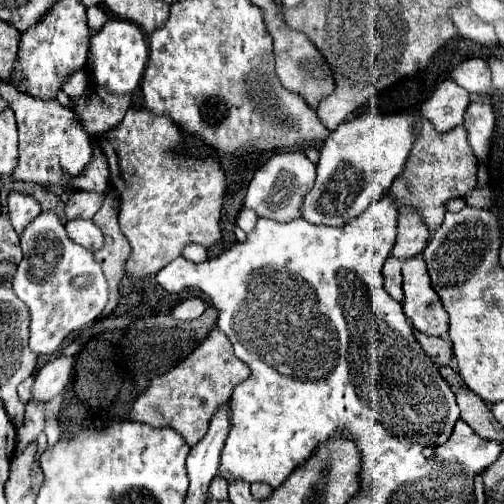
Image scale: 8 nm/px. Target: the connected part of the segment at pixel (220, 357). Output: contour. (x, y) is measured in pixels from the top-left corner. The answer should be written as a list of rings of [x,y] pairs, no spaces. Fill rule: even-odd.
[[[214,328],[208,338],[186,358],[186,362],[174,366],[170,372],[156,378],[152,386],[148,386],[148,390],[134,402],[130,416],[132,420],[148,422],[152,426],[172,426],[192,446],[204,438],[212,414],[230,398],[232,390],[244,382],[248,374],[250,368],[234,356],[226,334]]]

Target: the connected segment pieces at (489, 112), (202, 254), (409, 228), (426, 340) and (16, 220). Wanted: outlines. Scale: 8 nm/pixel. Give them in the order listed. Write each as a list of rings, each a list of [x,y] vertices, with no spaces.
[[[470,102],[466,118],[464,118],[464,126],[468,130],[468,142],[474,150],[474,154],[480,160],[484,160],[488,154],[490,138],[492,138],[496,127],[496,116],[492,106]]]
[[[188,244],[182,252],[184,258],[192,260],[192,262],[206,262],[208,260],[208,252],[204,246],[196,246],[196,244]]]
[[[404,206],[398,218],[398,238],[392,256],[406,260],[420,254],[430,238],[430,230],[414,206]]]
[[[414,332],[420,346],[424,348],[424,352],[438,364],[442,366],[448,366],[452,356],[454,356],[454,350],[452,350],[452,344],[444,338],[436,338],[436,336],[426,336],[426,334],[420,334],[420,332]]]
[[[10,190],[6,194],[6,206],[8,206],[8,212],[10,212],[10,222],[14,226],[14,230],[18,234],[22,234],[24,226],[36,216],[42,212],[38,200],[30,194],[22,194],[22,192],[16,192],[16,190]]]

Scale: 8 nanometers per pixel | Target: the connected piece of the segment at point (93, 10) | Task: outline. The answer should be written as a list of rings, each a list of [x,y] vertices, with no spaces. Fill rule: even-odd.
[[[90,6],[88,8],[88,28],[90,30],[100,30],[100,26],[106,22],[106,14],[100,6]]]

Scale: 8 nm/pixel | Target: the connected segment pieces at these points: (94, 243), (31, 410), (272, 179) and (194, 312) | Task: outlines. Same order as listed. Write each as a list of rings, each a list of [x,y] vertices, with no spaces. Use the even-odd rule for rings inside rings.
[[[70,220],[66,224],[68,236],[74,238],[74,242],[82,244],[90,250],[100,250],[104,246],[104,234],[98,230],[98,226],[92,220]]]
[[[30,400],[26,404],[26,418],[24,418],[24,426],[18,430],[18,446],[16,452],[20,452],[28,442],[34,442],[38,438],[38,434],[44,430],[44,402],[36,402]]]
[[[278,152],[262,168],[256,170],[250,180],[244,208],[254,210],[258,216],[288,222],[300,216],[300,202],[316,180],[316,166],[306,158],[304,152]]]
[[[188,298],[188,300],[182,300],[182,302],[172,310],[172,316],[174,316],[176,320],[194,320],[194,318],[198,318],[204,310],[206,310],[206,302],[202,302],[200,298]]]

